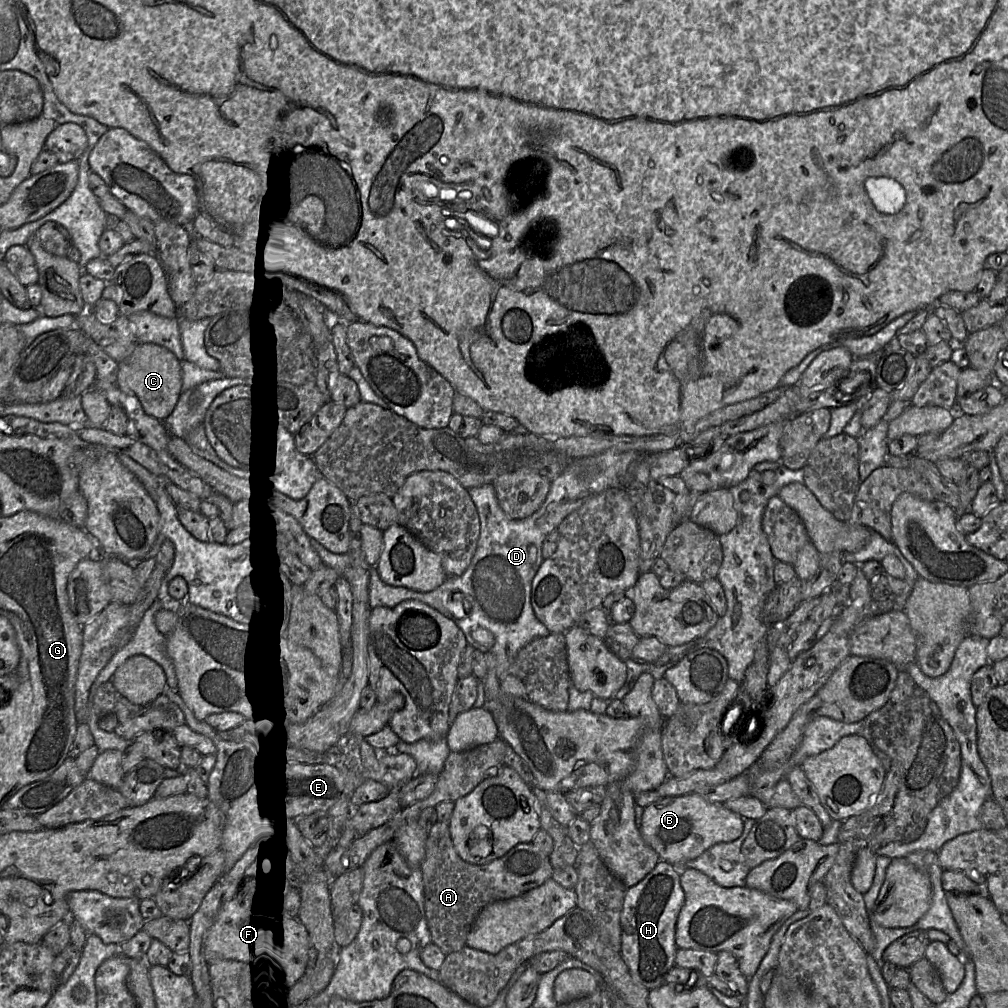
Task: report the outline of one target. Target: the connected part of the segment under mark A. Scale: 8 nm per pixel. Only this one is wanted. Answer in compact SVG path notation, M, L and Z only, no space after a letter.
M437 821L428 830L425 858L420 866L424 910L432 942L445 955L466 946L467 936L481 910L496 901L520 896L551 878L554 868L533 843L521 843L487 864L471 864L458 855L447 824Z

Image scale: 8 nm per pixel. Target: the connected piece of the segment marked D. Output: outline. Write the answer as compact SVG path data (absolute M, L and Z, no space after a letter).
M607 450L602 453L599 453L597 455L591 455L591 456L585 456L585 457L579 457L575 458L570 465L563 471L563 473L558 476L556 479L554 479L551 482L549 492L546 496L546 499L540 506L540 508L534 512L532 515L530 515L527 518L524 519L519 519L519 520L514 520L510 519L505 512L502 510L500 507L497 497L496 497L496 492L495 488L492 484L486 484L480 487L474 487L468 489L468 493L475 504L475 507L477 509L478 515L479 515L479 520L480 520L480 533L479 533L479 538L477 542L477 547L475 550L475 553L471 559L471 562L467 569L463 572L462 575L460 576L448 576L446 580L436 589L429 591L429 592L419 592L415 591L406 587L401 587L401 586L391 586L386 583L384 583L379 574L378 571L376 570L375 567L370 568L370 576L369 576L369 603L371 608L375 608L378 606L384 606L384 607L394 607L397 604L399 604L402 601L405 600L417 600L420 602L423 602L430 607L436 609L439 611L441 614L446 616L447 618L451 619L464 633L465 638L467 640L467 644L471 645L475 649L481 651L483 654L486 652L491 652L495 657L496 657L496 675L500 681L500 677L507 671L509 668L510 664L513 662L515 656L517 655L518 651L524 647L526 644L531 642L532 640L539 638L539 637L546 637L550 634L550 631L547 629L547 627L541 623L537 617L534 614L532 605L531 605L531 589L532 589L532 581L533 578L535 577L537 571L539 570L542 562L543 562L543 557L542 557L542 545L543 542L546 538L546 536L553 530L557 529L559 524L562 522L564 518L566 518L569 514L571 514L573 511L577 510L579 507L582 506L582 504L589 499L591 496L598 494L606 489L609 488L615 488L615 487L622 487L626 484L626 474L631 467L633 463L635 463L642 455L644 454L652 454L652 453L639 453L635 451L617 451L617 450Z

